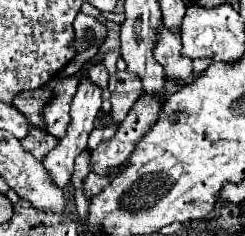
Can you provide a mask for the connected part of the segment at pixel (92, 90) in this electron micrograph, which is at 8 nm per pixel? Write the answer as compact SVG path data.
M81 79L79 81L79 89L77 89L77 93L73 97L73 103L71 103L71 111L69 111L71 121L69 121L67 133L65 133L63 139L59 139L57 147L53 151L49 151L49 155L43 159L45 169L51 173L53 181L59 187L65 187L69 183L71 173L73 173L73 161L87 147L87 137L89 137L89 133L93 129L93 121L95 121L99 109L101 109L101 89L95 83L91 83L89 79Z

